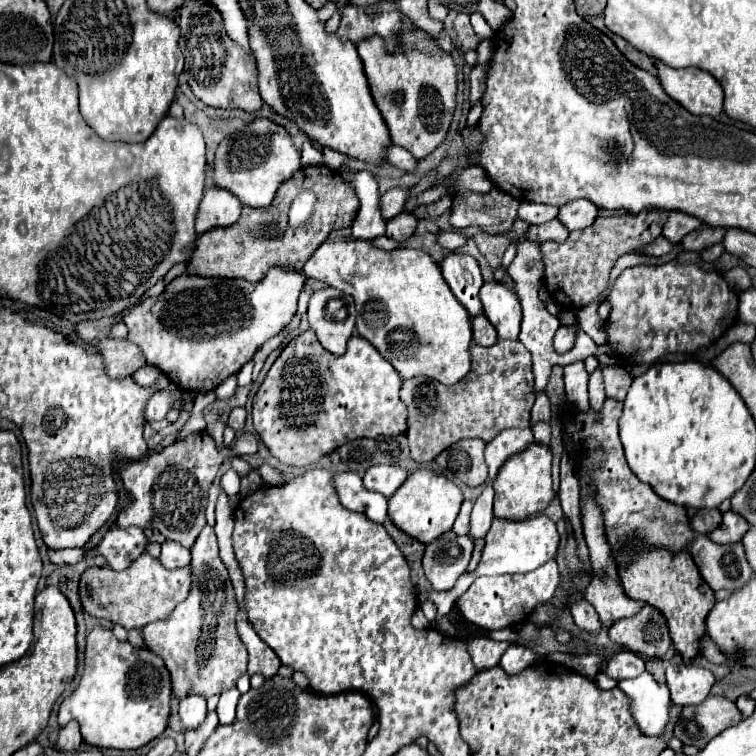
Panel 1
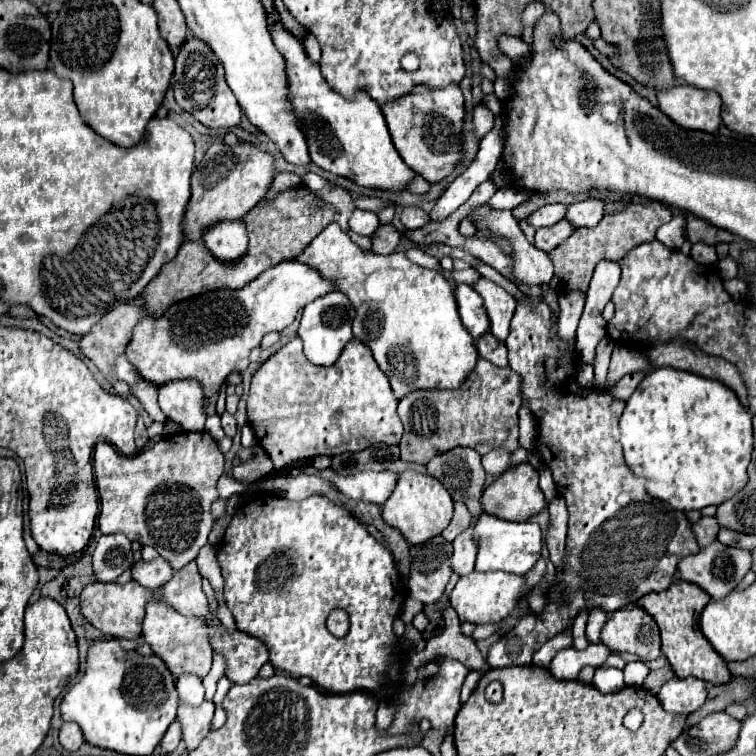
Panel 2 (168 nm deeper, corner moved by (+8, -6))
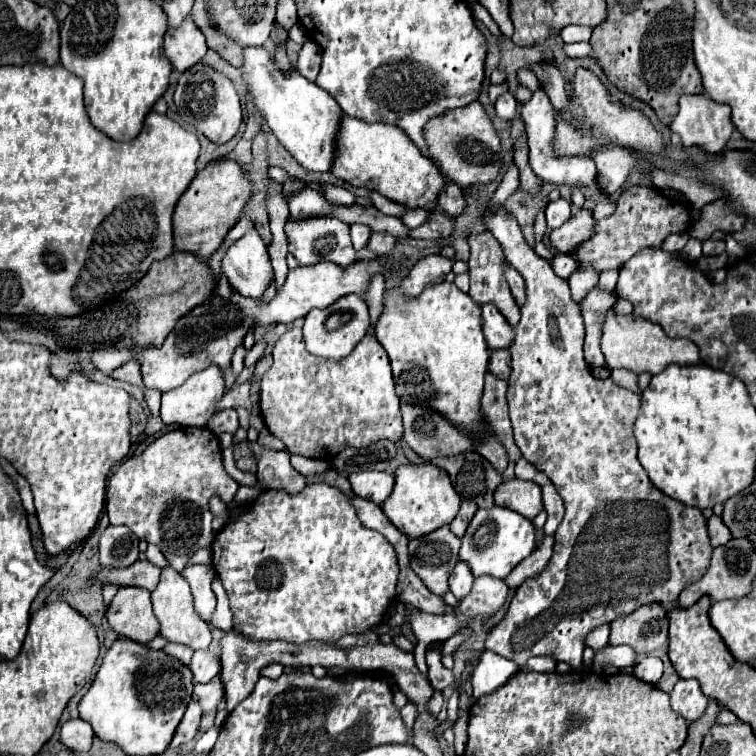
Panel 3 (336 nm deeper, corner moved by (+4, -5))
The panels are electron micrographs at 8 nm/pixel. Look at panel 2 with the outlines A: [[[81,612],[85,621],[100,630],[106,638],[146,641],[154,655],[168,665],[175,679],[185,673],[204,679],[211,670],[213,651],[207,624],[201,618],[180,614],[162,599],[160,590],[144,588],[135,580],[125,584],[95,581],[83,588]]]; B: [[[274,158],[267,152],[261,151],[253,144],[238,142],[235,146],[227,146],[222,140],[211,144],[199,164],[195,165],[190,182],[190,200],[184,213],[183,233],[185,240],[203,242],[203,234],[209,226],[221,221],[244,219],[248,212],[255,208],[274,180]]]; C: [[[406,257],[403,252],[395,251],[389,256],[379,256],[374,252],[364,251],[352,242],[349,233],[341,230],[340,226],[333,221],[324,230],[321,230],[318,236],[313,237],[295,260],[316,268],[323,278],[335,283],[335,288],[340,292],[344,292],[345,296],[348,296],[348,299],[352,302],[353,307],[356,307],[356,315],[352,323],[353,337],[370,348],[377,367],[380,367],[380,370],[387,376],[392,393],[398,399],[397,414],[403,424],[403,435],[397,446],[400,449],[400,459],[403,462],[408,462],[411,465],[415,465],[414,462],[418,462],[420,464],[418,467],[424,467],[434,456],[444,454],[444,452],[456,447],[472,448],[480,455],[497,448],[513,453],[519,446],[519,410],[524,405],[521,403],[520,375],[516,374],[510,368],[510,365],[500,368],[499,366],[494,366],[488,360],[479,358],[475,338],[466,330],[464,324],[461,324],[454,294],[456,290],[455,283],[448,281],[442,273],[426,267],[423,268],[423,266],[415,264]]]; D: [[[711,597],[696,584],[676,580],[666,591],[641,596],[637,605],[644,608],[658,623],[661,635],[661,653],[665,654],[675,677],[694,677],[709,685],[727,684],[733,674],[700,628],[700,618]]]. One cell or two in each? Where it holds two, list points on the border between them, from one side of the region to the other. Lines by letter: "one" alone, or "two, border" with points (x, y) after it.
A: two, border (156, 590), (145, 603), (140, 635), (142, 639)
B: one
C: two, border (479, 358), (466, 379), (456, 388), (416, 389), (409, 391), (398, 401)
D: one

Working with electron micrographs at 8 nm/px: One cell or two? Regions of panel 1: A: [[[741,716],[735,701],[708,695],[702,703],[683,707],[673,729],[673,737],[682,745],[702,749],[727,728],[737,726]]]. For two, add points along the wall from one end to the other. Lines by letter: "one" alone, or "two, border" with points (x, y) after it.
A: one

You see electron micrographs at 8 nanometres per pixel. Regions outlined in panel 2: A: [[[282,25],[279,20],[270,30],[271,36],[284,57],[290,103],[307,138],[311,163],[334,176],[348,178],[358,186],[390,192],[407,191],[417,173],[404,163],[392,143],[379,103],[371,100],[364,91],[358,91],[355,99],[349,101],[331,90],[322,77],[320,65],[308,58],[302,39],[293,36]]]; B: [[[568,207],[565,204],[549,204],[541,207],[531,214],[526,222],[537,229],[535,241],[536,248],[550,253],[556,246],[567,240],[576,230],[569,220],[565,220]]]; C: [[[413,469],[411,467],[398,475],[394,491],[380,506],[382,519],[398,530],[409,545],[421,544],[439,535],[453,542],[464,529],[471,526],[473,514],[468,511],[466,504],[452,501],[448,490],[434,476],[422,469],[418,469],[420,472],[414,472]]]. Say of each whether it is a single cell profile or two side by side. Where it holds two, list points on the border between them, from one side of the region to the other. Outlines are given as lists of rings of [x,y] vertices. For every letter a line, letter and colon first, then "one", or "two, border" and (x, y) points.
A: one
B: two, border (564, 219), (550, 225), (537, 229)
C: two, border (455, 501), (451, 518), (441, 534)

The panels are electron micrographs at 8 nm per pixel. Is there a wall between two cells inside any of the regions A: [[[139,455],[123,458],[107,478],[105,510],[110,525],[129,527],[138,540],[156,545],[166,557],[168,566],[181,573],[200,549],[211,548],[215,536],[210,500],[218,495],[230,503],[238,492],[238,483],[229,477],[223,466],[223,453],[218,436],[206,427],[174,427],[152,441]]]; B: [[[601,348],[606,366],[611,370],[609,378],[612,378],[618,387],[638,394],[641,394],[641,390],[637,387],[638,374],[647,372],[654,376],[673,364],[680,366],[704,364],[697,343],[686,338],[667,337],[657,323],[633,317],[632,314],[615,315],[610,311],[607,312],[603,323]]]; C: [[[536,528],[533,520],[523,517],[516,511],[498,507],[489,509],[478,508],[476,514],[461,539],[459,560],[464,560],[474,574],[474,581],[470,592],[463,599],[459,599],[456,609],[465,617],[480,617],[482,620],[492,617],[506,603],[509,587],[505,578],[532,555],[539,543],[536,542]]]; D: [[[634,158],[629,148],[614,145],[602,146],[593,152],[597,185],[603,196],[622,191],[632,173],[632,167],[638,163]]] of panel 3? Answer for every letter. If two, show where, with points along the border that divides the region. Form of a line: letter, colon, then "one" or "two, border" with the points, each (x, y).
A: one
B: two, border (610, 369), (617, 367), (626, 368), (637, 374)
C: two, border (474, 578), (480, 574), (492, 574), (504, 579)
D: one

